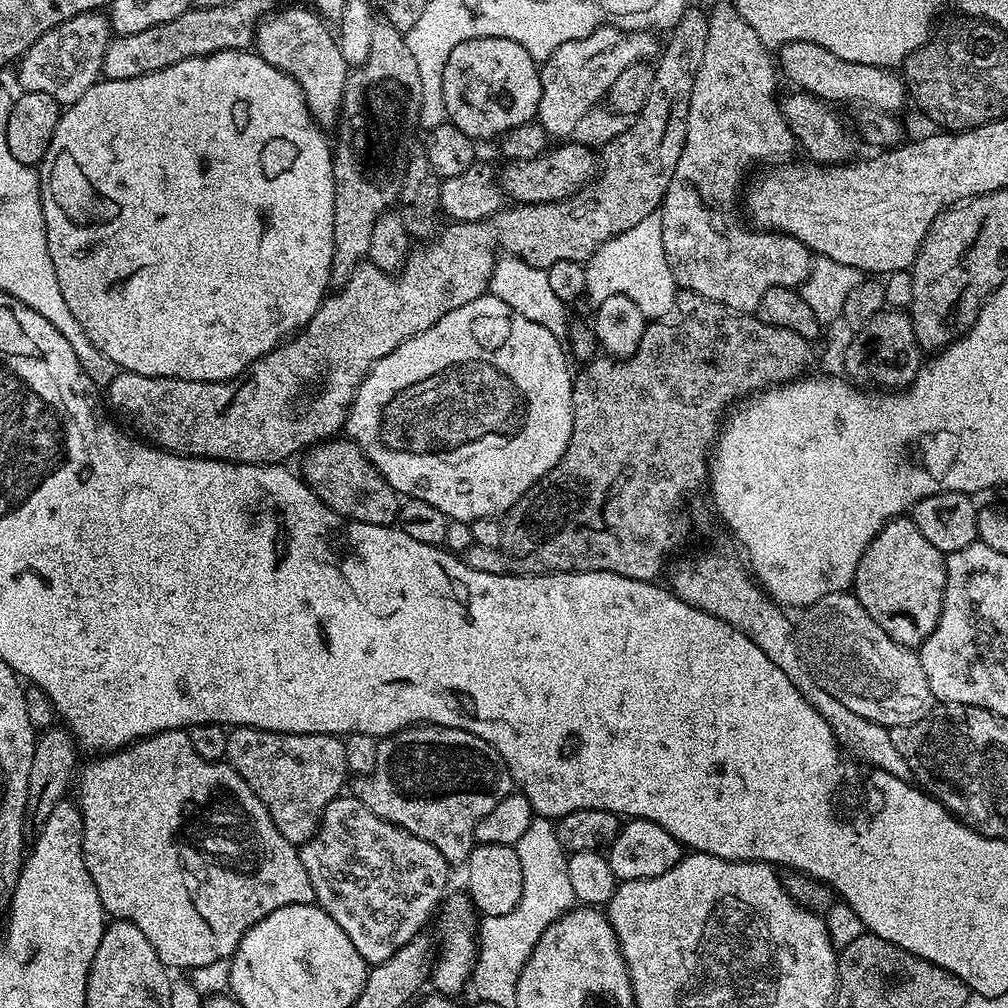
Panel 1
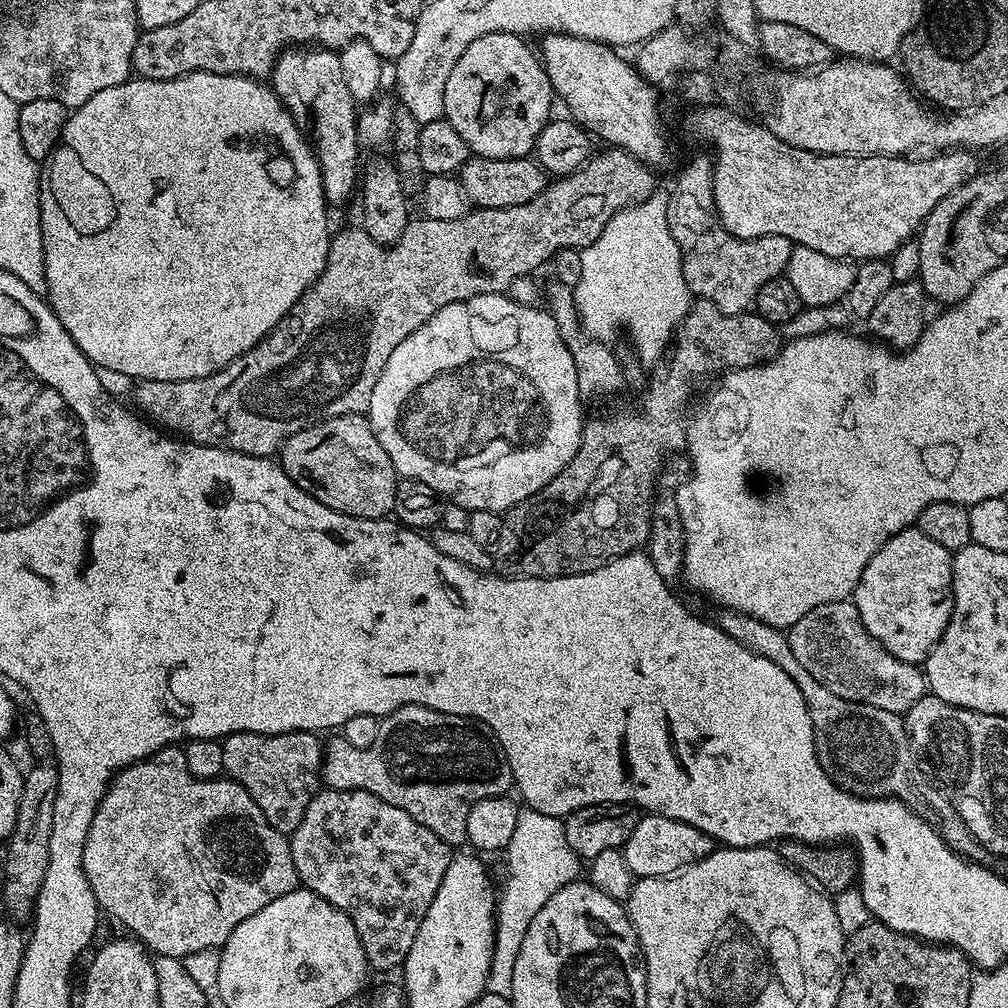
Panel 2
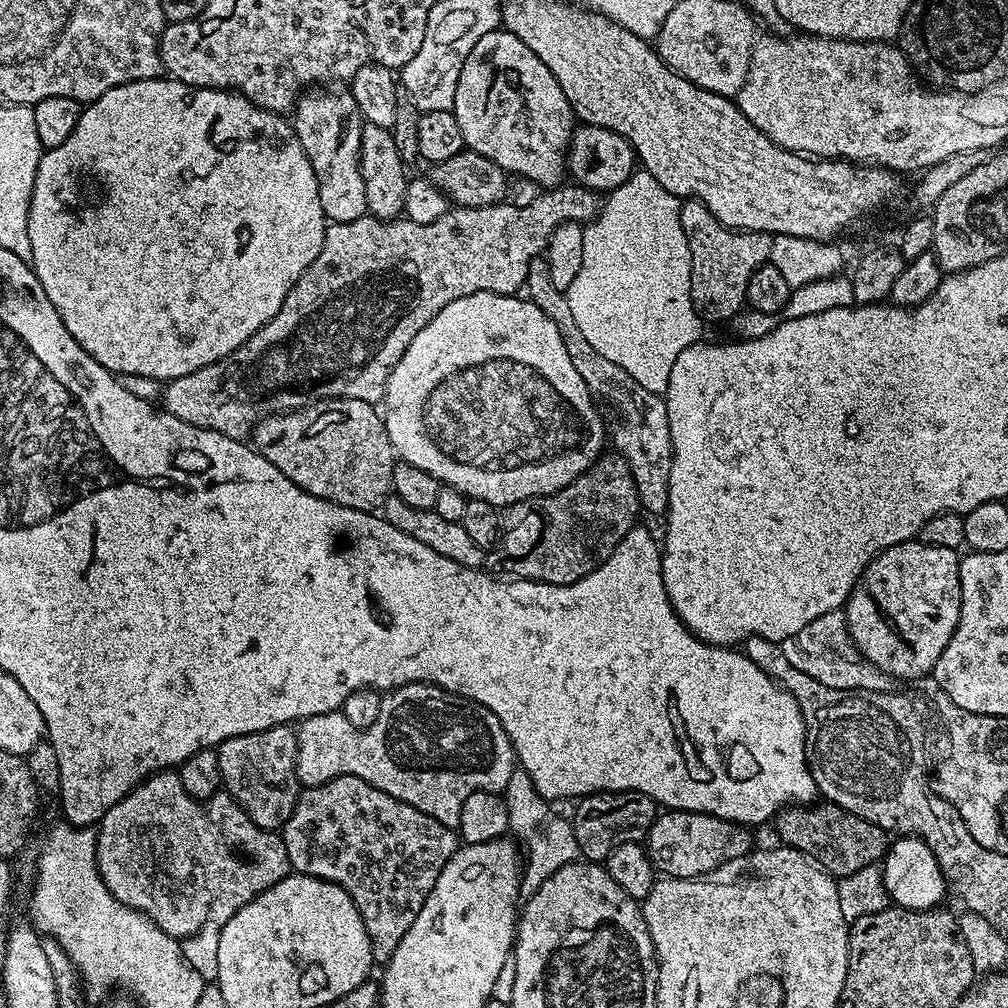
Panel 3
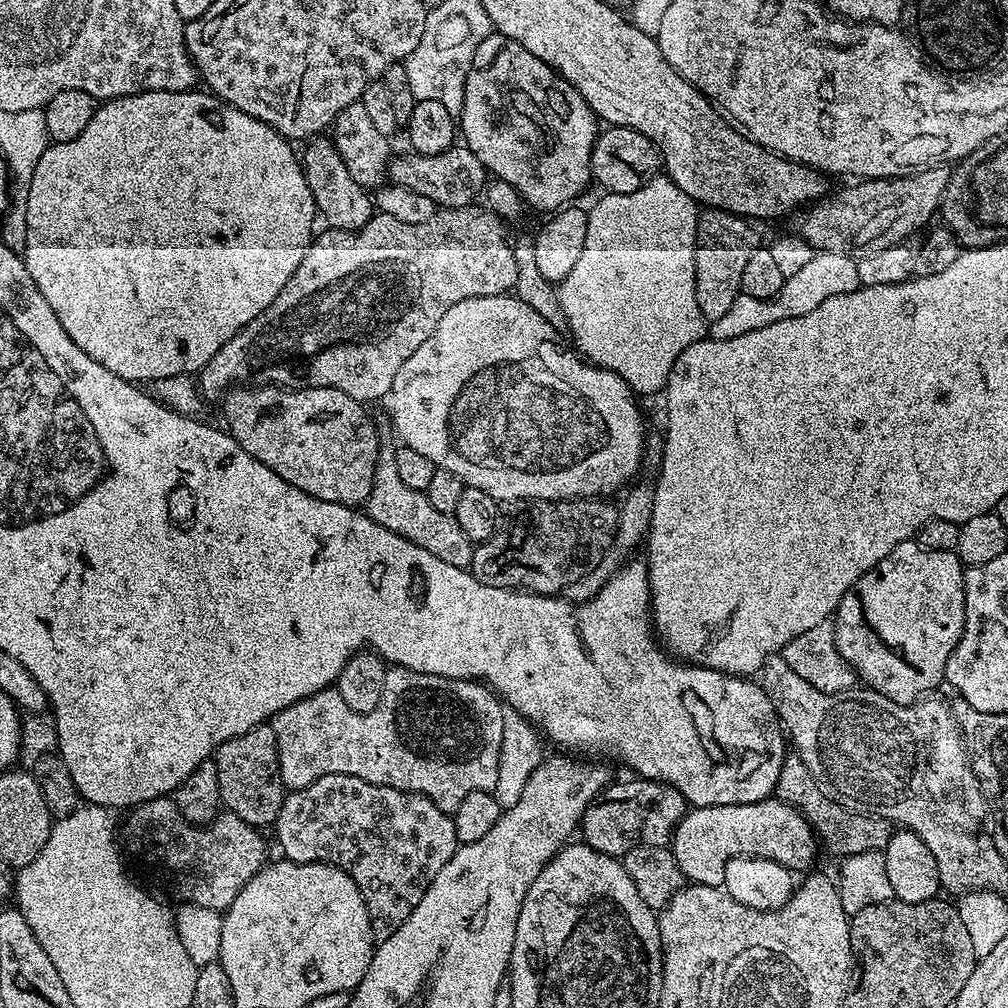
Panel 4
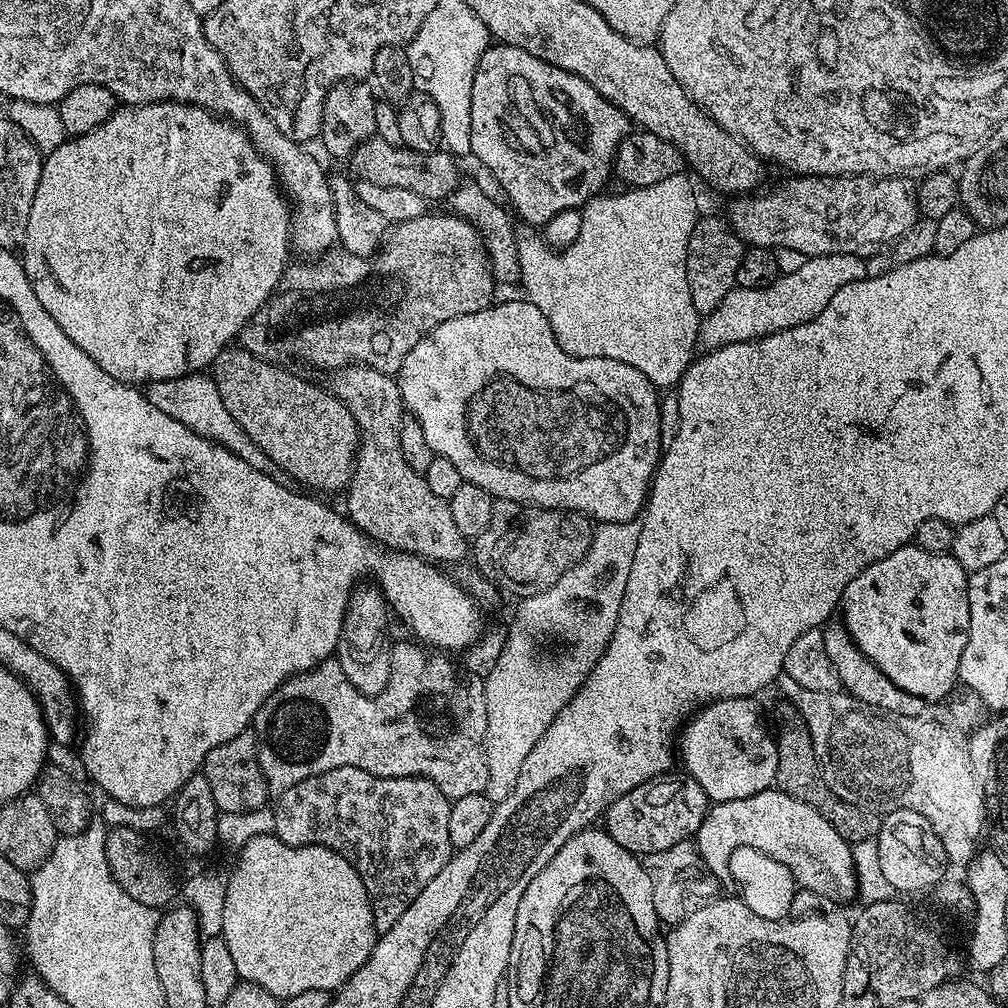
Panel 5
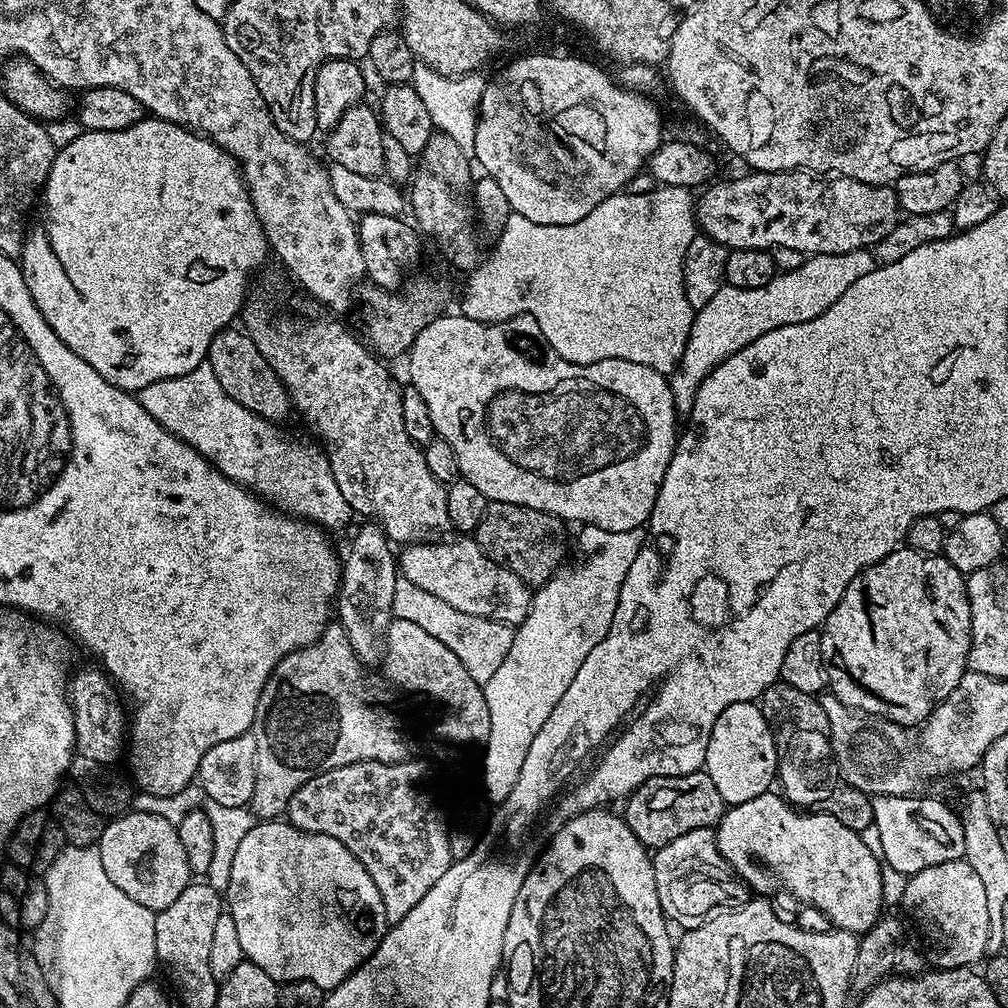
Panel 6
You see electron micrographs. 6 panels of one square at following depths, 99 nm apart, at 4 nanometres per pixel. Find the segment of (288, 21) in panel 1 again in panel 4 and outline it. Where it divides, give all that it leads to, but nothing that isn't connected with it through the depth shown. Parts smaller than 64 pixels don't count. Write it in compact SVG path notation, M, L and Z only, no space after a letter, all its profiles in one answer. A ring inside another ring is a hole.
M321 134L305 143L302 151L304 173L310 186L310 194L314 194L316 211L325 220L329 228L341 228L347 232L356 232L374 214L374 200L371 195L350 178L346 170L346 162L342 162L342 154L338 154L336 145L327 135Z

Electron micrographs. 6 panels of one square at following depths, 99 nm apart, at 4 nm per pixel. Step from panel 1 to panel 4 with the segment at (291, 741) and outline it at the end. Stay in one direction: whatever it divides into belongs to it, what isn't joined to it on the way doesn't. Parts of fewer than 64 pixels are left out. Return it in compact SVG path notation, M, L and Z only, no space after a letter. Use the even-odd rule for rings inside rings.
M262 723L257 728L246 730L246 734L238 734L222 742L222 746L214 753L214 759L218 766L221 805L247 824L275 825L286 789L278 770L278 742L274 738L271 723Z

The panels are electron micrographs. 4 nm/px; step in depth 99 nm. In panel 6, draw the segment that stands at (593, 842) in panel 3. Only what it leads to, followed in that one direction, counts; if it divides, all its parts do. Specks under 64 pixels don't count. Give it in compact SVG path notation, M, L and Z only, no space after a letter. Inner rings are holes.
M703 770L681 776L655 776L650 778L645 784L632 791L632 795L627 797L624 806L622 819L626 827L630 829L632 836L638 838L638 842L649 850L666 846L670 842L674 842L674 838L682 838L682 834L690 834L690 830L715 829L726 811L722 794L718 794L718 786L714 786L714 781Z

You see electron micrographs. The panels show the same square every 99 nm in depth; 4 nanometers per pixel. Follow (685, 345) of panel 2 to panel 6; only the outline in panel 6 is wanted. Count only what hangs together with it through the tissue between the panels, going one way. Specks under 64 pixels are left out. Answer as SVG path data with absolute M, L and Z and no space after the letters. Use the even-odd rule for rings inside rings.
M494 500L489 503L482 522L476 527L474 539L490 559L518 574L525 584L542 586L565 563L568 532L564 528L567 528L565 521L554 514Z

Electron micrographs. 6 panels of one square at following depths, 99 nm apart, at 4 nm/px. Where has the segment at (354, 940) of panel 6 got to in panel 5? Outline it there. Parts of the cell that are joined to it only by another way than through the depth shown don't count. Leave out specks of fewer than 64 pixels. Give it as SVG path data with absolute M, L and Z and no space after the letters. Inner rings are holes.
M274 834L250 838L250 840L239 849L238 854L240 854L240 857L238 857L236 860L236 869L234 869L233 872L229 874L228 878L226 877L226 883L224 885L225 906L223 907L222 928L220 935L224 937L226 946L230 950L230 958L234 958L234 966L238 970L240 980L250 984L257 984L258 986L262 986L262 990L268 990L270 994L274 994L281 1001L289 1000L290 997L292 997L294 994L303 994L304 991L310 990L311 988L314 990L326 990L327 992L339 990L340 987L342 987L343 984L347 982L347 980L349 980L350 977L352 977L358 971L358 969L362 967L363 964L365 964L365 962L367 962L367 960L370 958L370 954L374 950L374 946L376 945L376 941L378 939L378 933L376 927L374 926L372 903L366 894L366 886L362 886L362 878L358 878L358 870L354 870L354 866L350 862L346 862L346 858L342 858L342 854L338 854L326 846L318 846L317 844L311 844L310 846L286 846L286 842L282 842Z

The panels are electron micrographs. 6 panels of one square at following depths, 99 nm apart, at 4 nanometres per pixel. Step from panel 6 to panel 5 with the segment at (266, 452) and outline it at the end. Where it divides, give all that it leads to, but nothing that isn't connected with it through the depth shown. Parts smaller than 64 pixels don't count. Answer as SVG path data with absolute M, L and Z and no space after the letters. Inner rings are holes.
M193 374L182 378L149 380L146 385L146 395L157 410L162 410L162 414L174 418L174 422L182 422L182 426L194 430L194 434L213 440L215 444L220 444L226 450L238 454L238 458L250 462L250 466L262 469L269 467L269 459L260 452L258 446L243 432L242 426L226 410L218 386L215 385L211 375Z

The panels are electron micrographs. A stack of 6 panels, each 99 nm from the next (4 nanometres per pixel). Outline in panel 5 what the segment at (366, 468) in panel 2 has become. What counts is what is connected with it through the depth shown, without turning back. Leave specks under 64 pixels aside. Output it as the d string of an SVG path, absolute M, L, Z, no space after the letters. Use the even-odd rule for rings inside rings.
M234 346L220 352L212 365L212 377L226 410L274 466L280 466L290 477L310 487L307 489L316 492L343 491L352 479L355 455L359 448L360 433L354 416L331 391L284 368L287 367L256 358L248 351Z

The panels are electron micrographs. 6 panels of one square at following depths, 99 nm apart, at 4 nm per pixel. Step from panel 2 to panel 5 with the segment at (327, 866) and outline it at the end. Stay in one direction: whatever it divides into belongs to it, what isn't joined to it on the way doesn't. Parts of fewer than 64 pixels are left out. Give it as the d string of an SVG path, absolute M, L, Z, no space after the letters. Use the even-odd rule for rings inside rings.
M338 766L338 770L326 770L326 774L314 774L314 778L306 778L302 782L298 782L298 786L290 786L290 790L286 790L281 796L275 797L276 830L274 835L282 842L286 842L286 846L317 844L342 854L342 858L346 858L346 862L350 862L354 866L354 870L358 870L358 878L362 878L362 886L366 886L366 894L372 903L374 926L377 933L383 934L390 930L390 926L394 926L394 922L398 922L398 918L402 918L402 914L406 914L410 902L414 902L414 898L418 898L418 894L422 894L422 890L426 890L426 886L430 886L430 882L434 882L434 874L438 874L438 870L442 870L442 866L446 866L446 862L454 855L454 849L450 842L451 809L452 806L446 798L446 794L442 794L442 790L438 790L438 786L434 786L434 782L430 782L421 776L382 778L378 774L358 770L358 766Z

